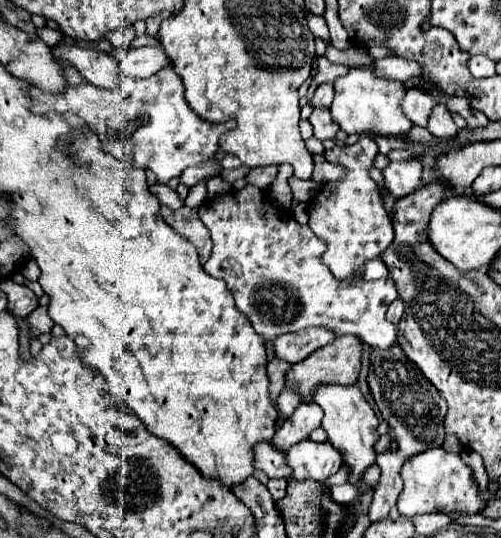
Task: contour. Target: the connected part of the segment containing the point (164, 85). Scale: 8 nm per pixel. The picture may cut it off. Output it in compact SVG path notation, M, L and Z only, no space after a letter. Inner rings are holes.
M171 66L159 70L147 80L135 80L125 74L117 74L117 82L117 90L105 90L85 82L79 86L67 86L59 94L45 94L43 90L27 82L31 112L41 116L49 112L75 114L81 120L85 120L85 126L93 134L107 142L111 134L127 130L127 138L135 140L135 164L145 170L151 170L157 176L159 184L167 184L173 176L181 176L185 168L211 160L219 148L219 136L235 126L235 122L211 126L197 118L185 102L183 82Z

